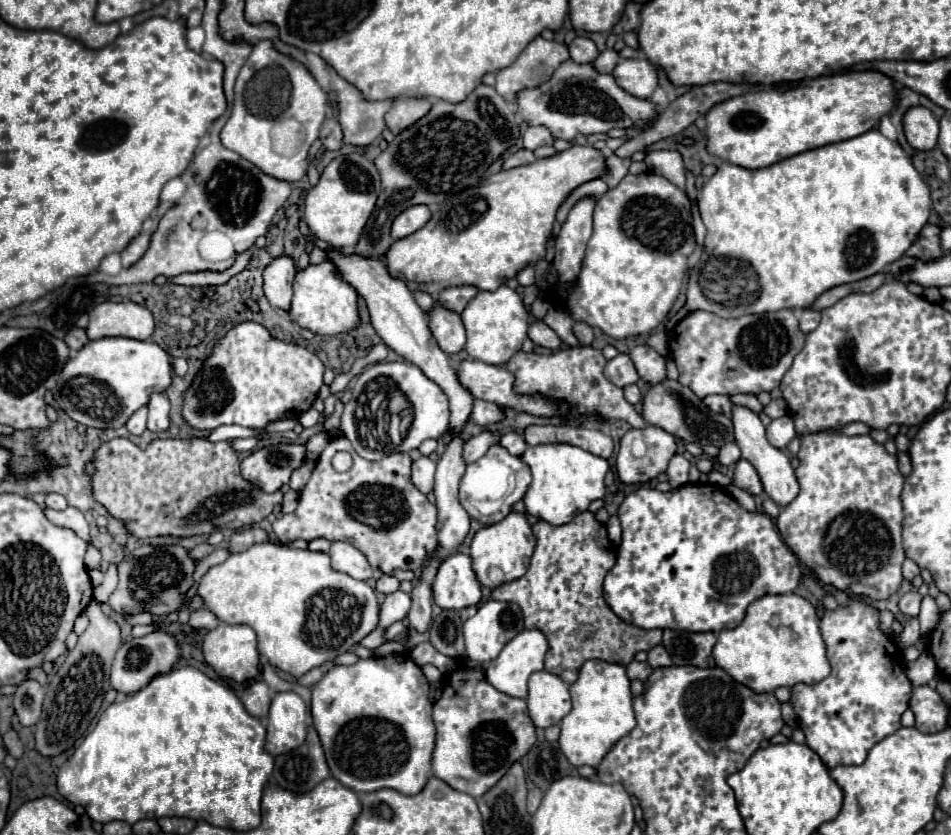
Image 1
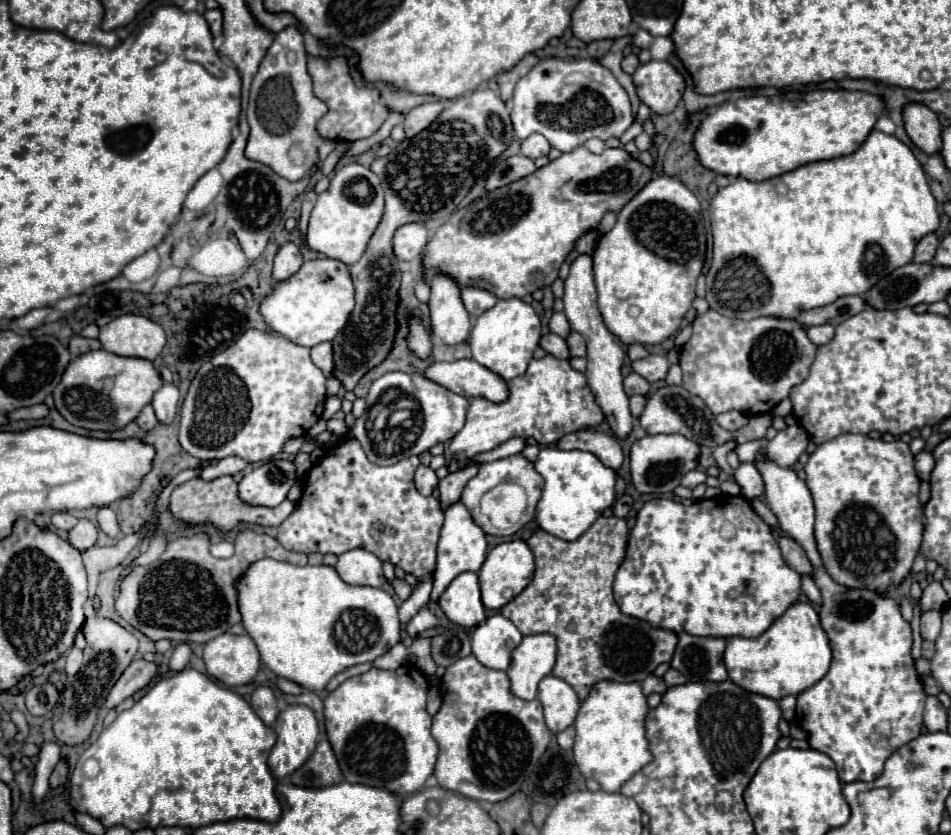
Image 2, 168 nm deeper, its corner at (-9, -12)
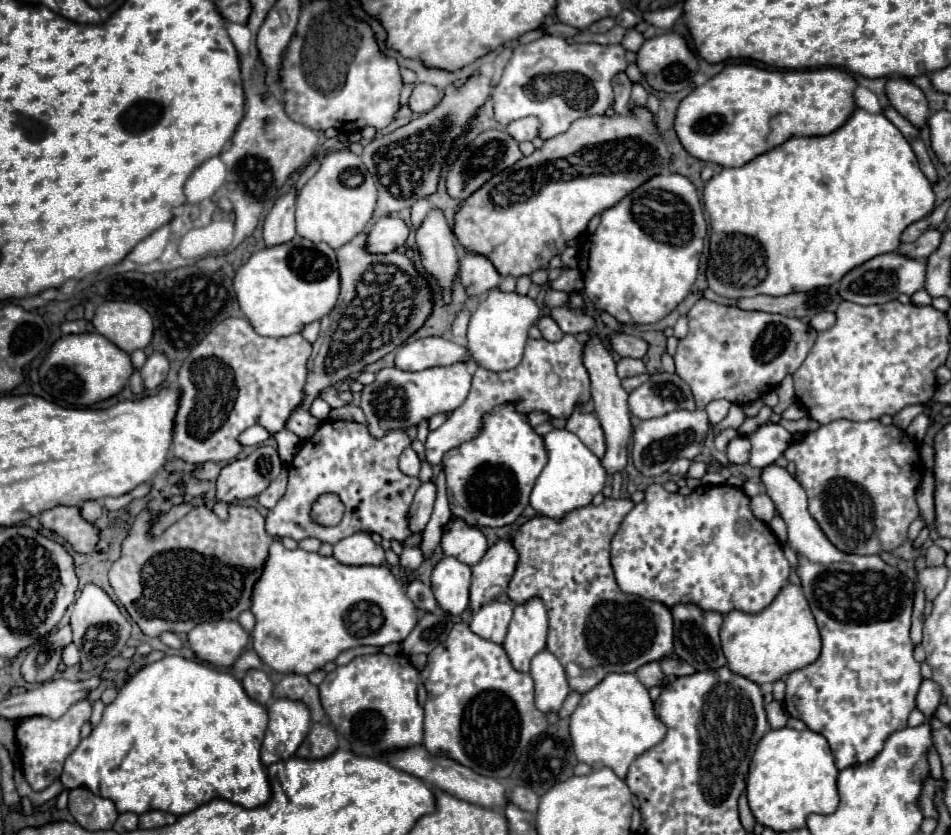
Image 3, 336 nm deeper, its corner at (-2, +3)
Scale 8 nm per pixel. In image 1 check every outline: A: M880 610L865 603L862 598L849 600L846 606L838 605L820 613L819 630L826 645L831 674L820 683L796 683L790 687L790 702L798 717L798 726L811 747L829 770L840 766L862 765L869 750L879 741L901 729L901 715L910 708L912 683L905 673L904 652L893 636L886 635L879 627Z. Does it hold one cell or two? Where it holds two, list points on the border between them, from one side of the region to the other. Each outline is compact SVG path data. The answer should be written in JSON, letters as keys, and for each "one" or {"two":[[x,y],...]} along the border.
{"A":"one"}

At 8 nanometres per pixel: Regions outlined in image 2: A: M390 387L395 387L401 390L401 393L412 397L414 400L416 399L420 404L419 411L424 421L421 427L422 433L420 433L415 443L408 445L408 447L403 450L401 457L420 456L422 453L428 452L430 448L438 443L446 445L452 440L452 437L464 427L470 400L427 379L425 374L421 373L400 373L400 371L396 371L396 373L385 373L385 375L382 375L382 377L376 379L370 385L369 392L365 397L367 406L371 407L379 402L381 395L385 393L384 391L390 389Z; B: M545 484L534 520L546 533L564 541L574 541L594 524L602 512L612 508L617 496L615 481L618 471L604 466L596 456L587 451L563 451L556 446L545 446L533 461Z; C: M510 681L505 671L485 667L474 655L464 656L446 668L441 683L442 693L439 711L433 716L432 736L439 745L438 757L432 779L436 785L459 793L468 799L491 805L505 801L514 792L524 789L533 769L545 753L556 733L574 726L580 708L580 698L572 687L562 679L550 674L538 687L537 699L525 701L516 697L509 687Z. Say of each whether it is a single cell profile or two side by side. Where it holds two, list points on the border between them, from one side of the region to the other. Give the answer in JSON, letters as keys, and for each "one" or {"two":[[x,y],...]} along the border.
{"A":"one","B":"one","C":{"two":[[536,700],[541,705],[545,726],[553,735]]}}

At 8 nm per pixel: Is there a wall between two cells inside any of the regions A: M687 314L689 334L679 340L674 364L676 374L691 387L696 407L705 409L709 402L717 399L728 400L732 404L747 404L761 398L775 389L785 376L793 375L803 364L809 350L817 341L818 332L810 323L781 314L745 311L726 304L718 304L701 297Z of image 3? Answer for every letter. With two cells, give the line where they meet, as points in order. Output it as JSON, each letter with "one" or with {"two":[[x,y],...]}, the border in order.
{"A":"one"}

